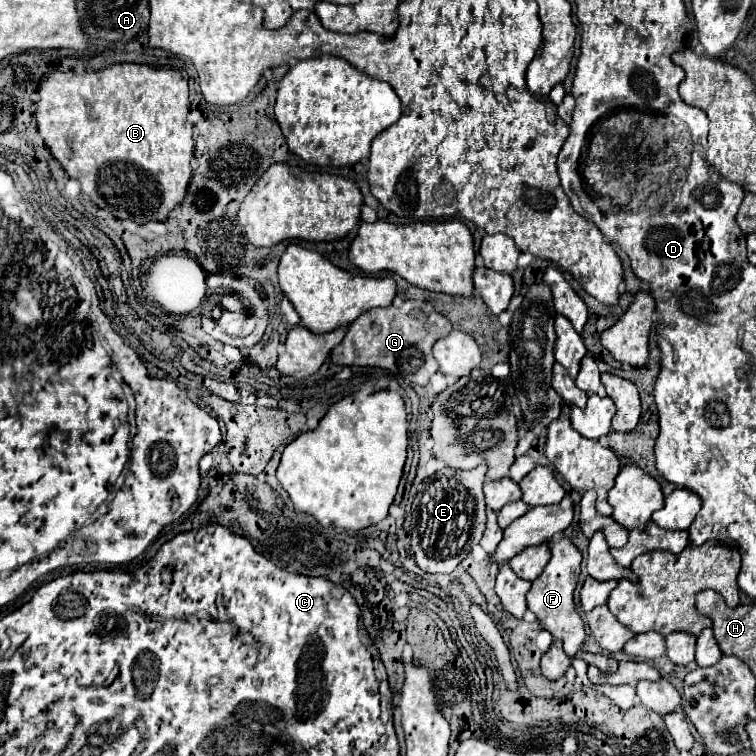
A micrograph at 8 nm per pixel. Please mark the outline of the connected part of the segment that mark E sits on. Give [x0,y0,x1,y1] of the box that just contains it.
[411,464,485,574]

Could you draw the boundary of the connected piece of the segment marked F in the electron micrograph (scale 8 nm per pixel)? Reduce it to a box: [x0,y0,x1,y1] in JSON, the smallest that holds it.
[527,538,585,656]

